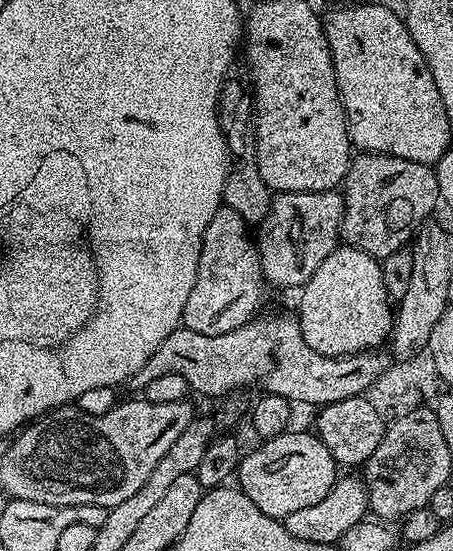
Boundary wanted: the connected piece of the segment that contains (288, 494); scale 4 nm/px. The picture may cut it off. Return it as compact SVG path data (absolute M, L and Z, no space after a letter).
M311 430L283 431L278 437L257 442L252 452L245 454L238 468L238 486L240 490L266 513L275 519L284 520L290 513L298 513L298 509L306 509L306 505L315 505L322 501L326 493L336 483L338 465L322 445L322 441Z

